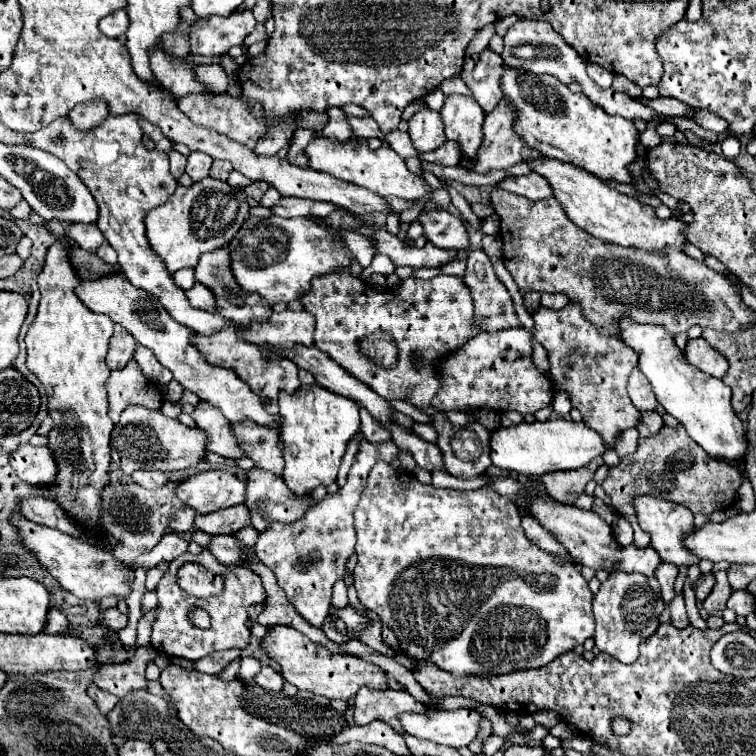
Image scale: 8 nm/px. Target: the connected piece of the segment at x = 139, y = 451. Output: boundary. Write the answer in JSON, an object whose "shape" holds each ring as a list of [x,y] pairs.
{"shape":[[[128,406],[120,422],[112,430],[110,448],[112,460],[126,472],[132,474],[140,468],[160,470],[160,472],[176,472],[198,466],[206,462],[208,454],[208,434],[198,426],[190,428],[176,418],[166,418],[160,410],[148,410],[144,406]]]}

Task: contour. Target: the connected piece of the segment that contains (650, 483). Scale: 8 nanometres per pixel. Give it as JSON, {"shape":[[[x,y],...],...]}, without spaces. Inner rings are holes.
{"shape":[[[664,426],[656,436],[640,438],[638,450],[632,456],[620,460],[618,466],[610,468],[602,488],[612,500],[614,510],[620,516],[636,516],[632,500],[636,496],[656,496],[676,504],[684,504],[692,514],[710,516],[714,510],[724,510],[736,500],[740,486],[740,474],[734,466],[710,458],[684,430],[684,426]]]}

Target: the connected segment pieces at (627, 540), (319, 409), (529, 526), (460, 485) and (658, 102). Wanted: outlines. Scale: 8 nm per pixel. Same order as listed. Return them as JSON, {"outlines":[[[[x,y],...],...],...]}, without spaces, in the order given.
{"outlines":[[[[618,518],[618,520],[614,522],[614,536],[616,536],[616,540],[618,540],[622,546],[632,544],[632,526],[630,526],[630,522],[628,522],[626,518]]],[[[312,384],[300,386],[296,394],[280,392],[278,406],[284,418],[280,438],[284,444],[286,466],[282,478],[286,480],[288,488],[296,494],[306,494],[320,484],[328,486],[334,482],[340,460],[346,452],[346,444],[360,430],[358,404],[320,388],[320,384]]],[[[522,516],[522,528],[524,528],[524,534],[528,536],[528,540],[532,540],[542,550],[552,552],[552,554],[560,554],[560,556],[568,556],[566,550],[558,544],[558,540],[550,532],[546,532],[534,518]]],[[[434,470],[432,472],[432,484],[436,488],[454,488],[454,490],[478,490],[484,486],[484,476],[474,478],[474,480],[460,480],[454,478],[452,474],[444,472],[444,470]]],[[[638,98],[640,102],[644,102],[644,104],[648,104],[654,112],[658,112],[658,114],[662,114],[662,116],[686,116],[692,108],[690,106],[686,106],[686,104],[682,104],[680,100],[672,100],[672,98],[654,98],[654,100],[646,100],[646,98]]]]}

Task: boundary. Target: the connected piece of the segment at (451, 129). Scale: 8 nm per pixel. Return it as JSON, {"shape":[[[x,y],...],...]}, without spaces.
{"shape":[[[452,94],[440,110],[448,140],[456,140],[466,158],[474,158],[482,144],[484,112],[470,96]]]}

